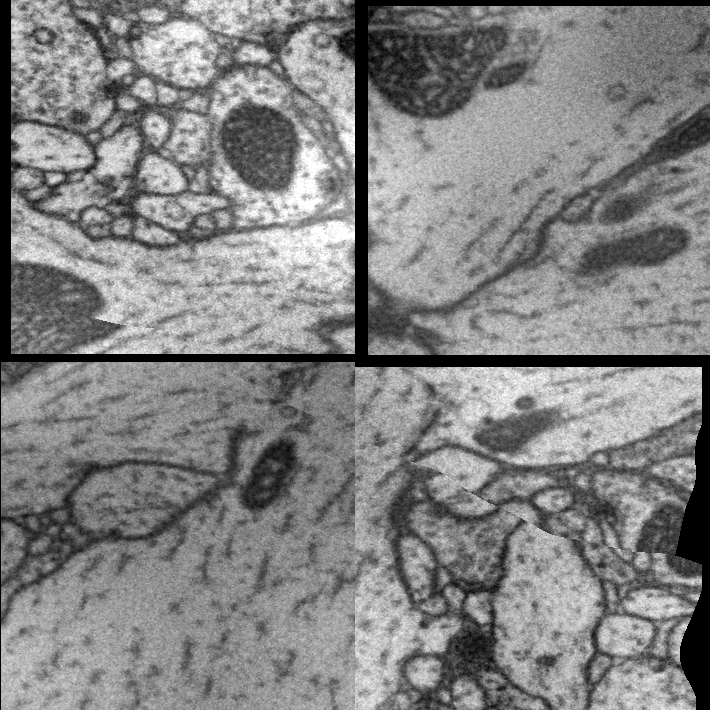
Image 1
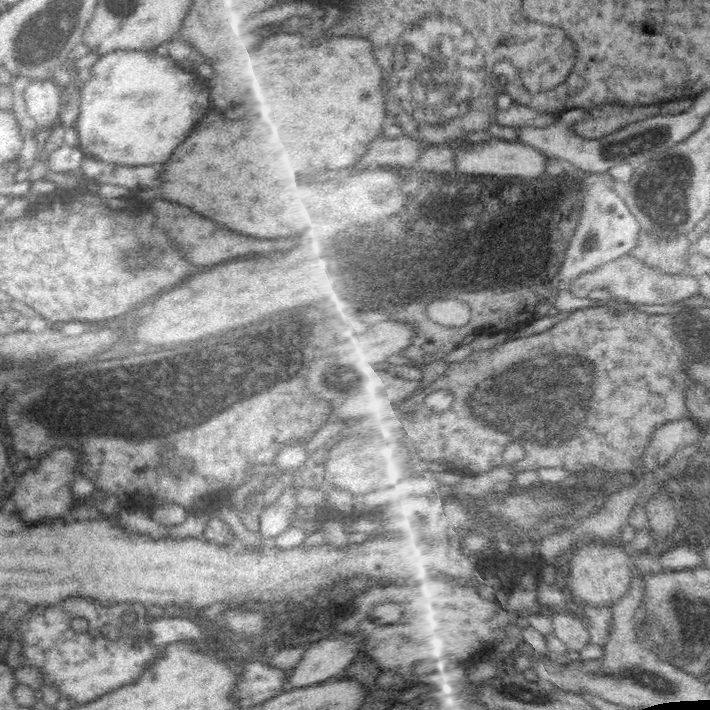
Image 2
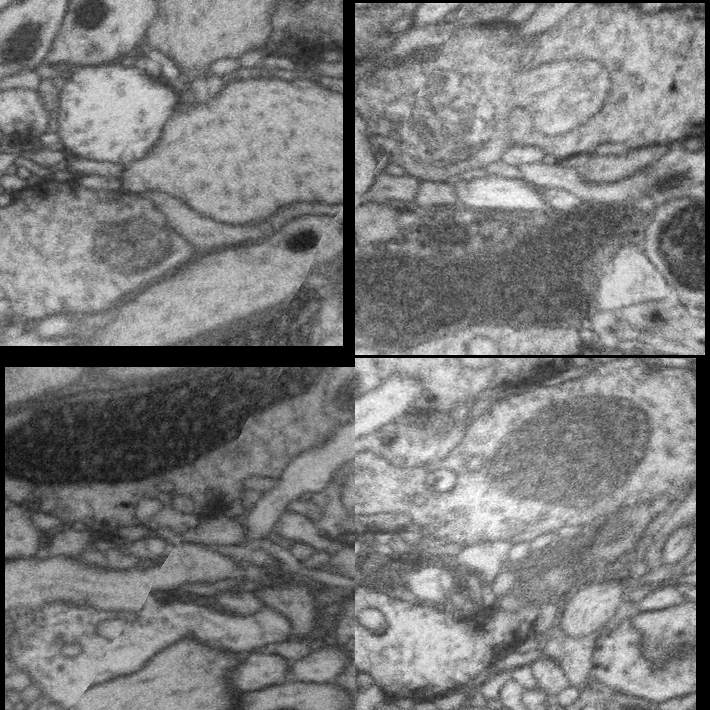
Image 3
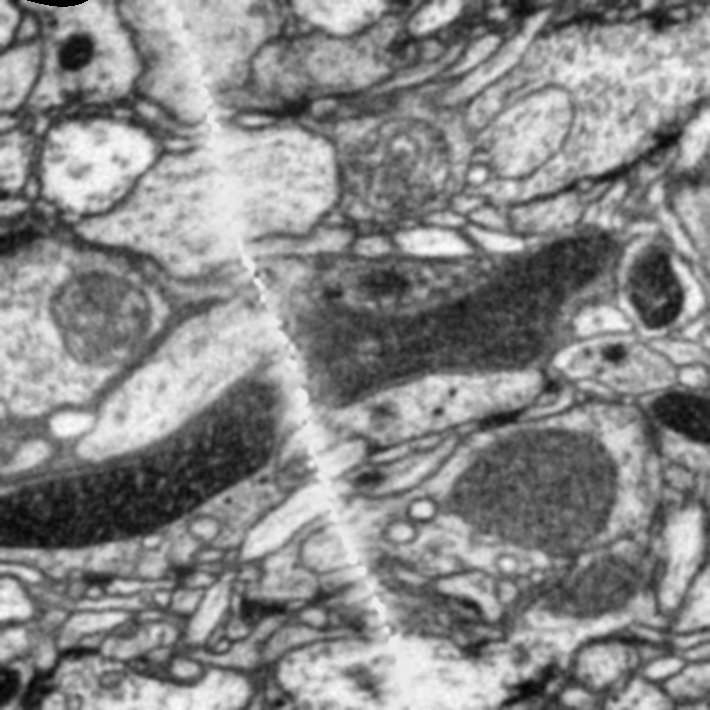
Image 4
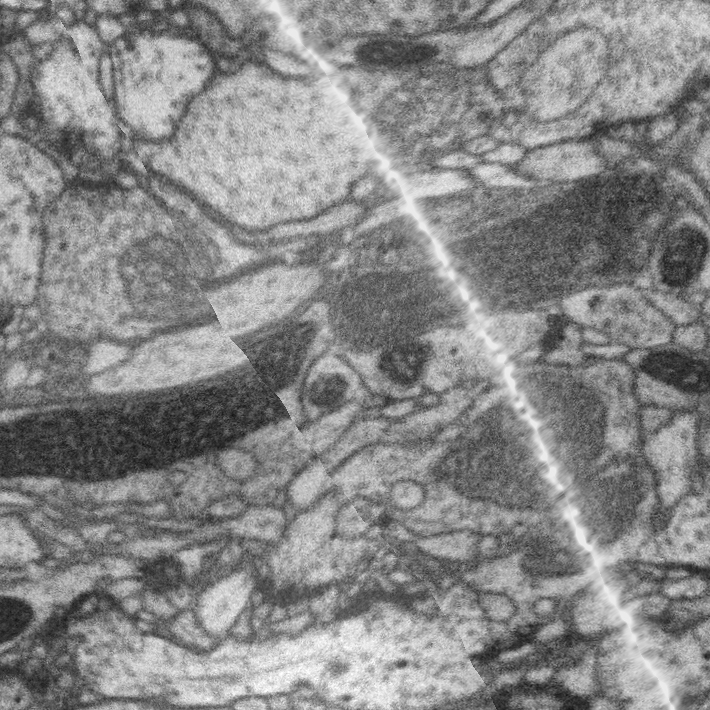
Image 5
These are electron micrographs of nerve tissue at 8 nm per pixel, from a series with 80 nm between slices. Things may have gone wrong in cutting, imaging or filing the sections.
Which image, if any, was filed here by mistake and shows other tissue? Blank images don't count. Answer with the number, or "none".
1

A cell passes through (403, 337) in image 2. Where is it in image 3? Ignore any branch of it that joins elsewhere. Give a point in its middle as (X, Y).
(310, 473)

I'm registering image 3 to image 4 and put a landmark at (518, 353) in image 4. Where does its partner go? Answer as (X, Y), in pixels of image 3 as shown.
(558, 309)

